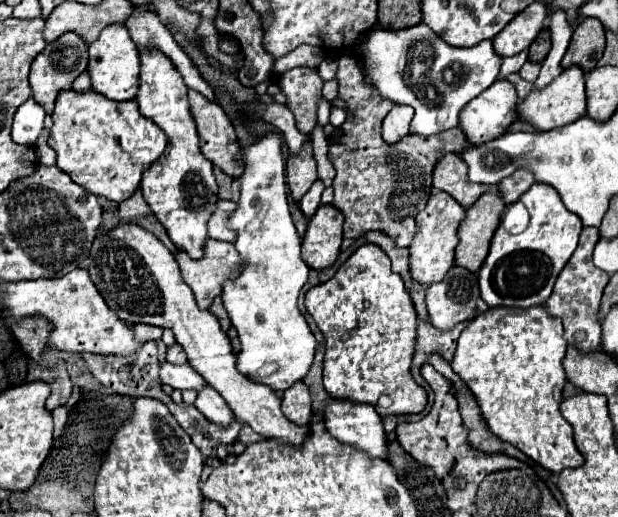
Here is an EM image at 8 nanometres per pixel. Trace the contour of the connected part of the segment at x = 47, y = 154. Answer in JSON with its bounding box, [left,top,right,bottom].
[36,128,56,166]

